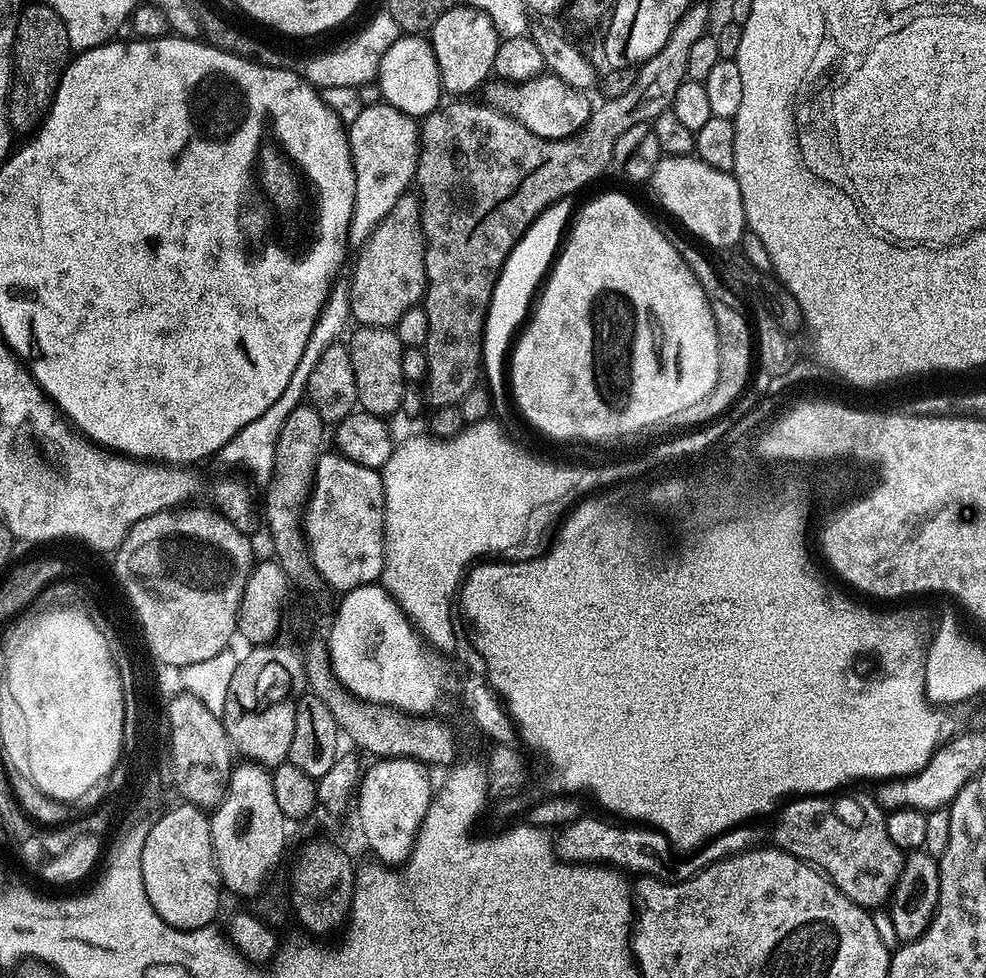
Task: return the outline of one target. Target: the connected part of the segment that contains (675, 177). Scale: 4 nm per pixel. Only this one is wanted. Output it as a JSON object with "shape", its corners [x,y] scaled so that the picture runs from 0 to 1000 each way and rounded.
{"shape":[[[705,158],[673,160],[661,176],[659,190],[665,195],[669,209],[686,221],[686,225],[698,237],[715,245],[722,254],[742,254],[749,251],[757,236],[753,198],[742,176],[724,174],[716,166],[707,164]]]}

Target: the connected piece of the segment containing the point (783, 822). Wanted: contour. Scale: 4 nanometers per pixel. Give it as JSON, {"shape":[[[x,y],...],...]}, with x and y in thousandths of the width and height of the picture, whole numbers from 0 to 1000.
{"shape":[[[856,812],[812,814],[798,819],[786,831],[782,866],[827,884],[850,911],[877,930],[888,930],[902,923],[905,908],[913,897],[915,872],[899,853],[899,830],[887,817],[875,822]]]}

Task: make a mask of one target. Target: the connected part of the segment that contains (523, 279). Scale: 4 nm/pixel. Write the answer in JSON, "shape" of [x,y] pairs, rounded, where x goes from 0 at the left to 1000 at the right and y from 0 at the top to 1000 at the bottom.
{"shape":[[[578,202],[568,203],[552,215],[539,228],[539,231],[530,237],[529,243],[522,249],[521,256],[517,258],[517,262],[511,269],[506,281],[505,288],[502,289],[497,316],[494,318],[494,325],[491,330],[489,382],[492,391],[493,389],[495,391],[499,415],[504,422],[501,423],[504,426],[511,425],[516,419],[519,419],[513,367],[526,335],[539,318],[543,301],[567,259],[582,217],[580,208],[581,206]]]}

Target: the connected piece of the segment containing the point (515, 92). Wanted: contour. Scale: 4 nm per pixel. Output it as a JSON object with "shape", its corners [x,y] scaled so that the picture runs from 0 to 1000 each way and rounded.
{"shape":[[[549,76],[541,82],[502,85],[496,85],[490,91],[491,98],[495,101],[492,103],[510,119],[521,121],[529,129],[533,129],[533,133],[555,143],[569,143],[580,139],[592,129],[602,109],[601,103],[596,103],[595,93],[576,87],[561,76]]]}

